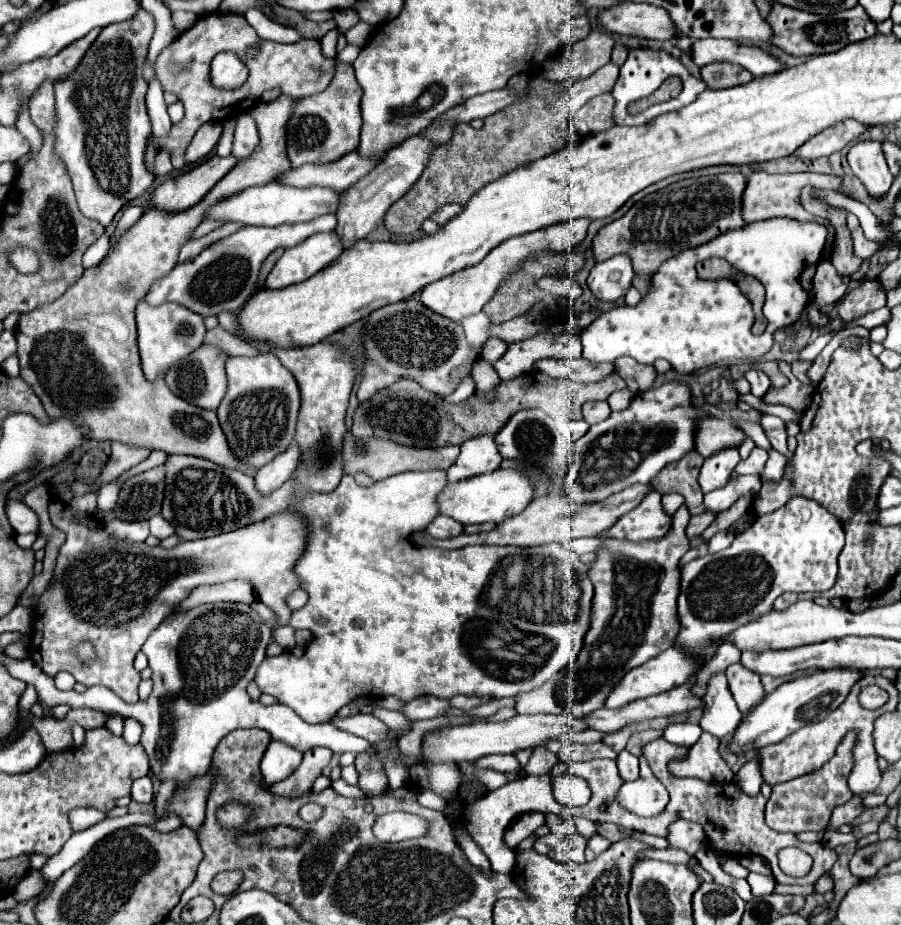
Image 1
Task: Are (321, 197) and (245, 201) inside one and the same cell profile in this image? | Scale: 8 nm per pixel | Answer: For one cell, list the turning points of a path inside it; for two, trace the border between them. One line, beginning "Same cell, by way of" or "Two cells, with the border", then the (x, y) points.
Same cell, by way of (283, 197)

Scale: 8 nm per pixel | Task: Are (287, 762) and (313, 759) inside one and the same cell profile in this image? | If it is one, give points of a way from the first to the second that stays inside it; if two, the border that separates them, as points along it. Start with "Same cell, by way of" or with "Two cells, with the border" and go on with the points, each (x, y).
Two cells, with the border (271, 786), (276, 784), (276, 782), (285, 780), (298, 768), (302, 763), (303, 753)

